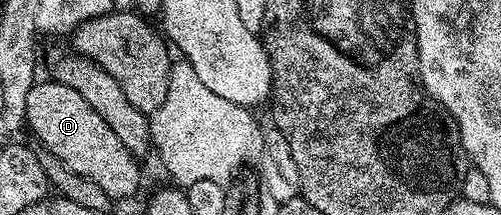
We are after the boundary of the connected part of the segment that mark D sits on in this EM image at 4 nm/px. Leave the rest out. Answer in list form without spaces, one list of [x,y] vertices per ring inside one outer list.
[[[53,80],[35,81],[28,92],[26,105],[26,126],[43,142],[45,153],[56,156],[67,170],[76,172],[92,184],[96,184],[111,198],[130,198],[142,182],[142,170],[139,159],[133,158],[120,144],[120,139],[108,124],[104,124],[96,111],[89,106],[88,100],[76,92]]]

